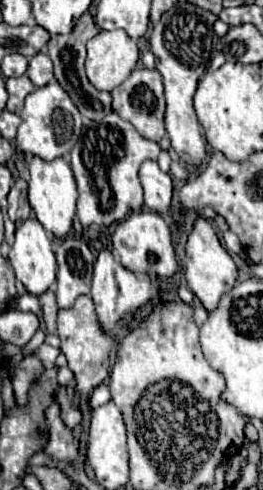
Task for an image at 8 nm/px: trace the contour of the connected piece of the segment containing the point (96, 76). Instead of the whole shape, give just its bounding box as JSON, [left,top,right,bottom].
[87,30,139,92]

